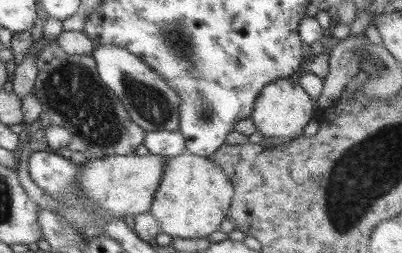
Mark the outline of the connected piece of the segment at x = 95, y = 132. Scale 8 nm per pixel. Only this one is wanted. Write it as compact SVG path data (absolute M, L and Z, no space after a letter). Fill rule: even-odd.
M51 41L35 57L35 66L37 74L31 94L41 104L41 112L28 139L32 152L54 153L75 166L85 164L89 158L134 154L143 142L144 130L131 122L120 100L100 81L92 55L65 54ZM51 125L63 126L71 135L68 145L55 152L43 142L44 130Z

